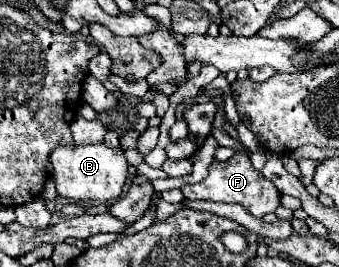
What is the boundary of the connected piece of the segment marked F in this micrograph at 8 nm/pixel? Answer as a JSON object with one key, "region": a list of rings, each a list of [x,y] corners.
{"region":[[[236,153],[236,157],[232,157],[224,163],[212,161],[208,177],[196,185],[184,185],[182,191],[184,191],[186,199],[240,203],[254,217],[264,217],[266,213],[274,213],[276,207],[280,205],[280,191],[276,189],[276,185],[272,181],[264,179],[264,175],[258,169],[254,169],[254,165],[250,163],[250,157],[244,153]]]}

